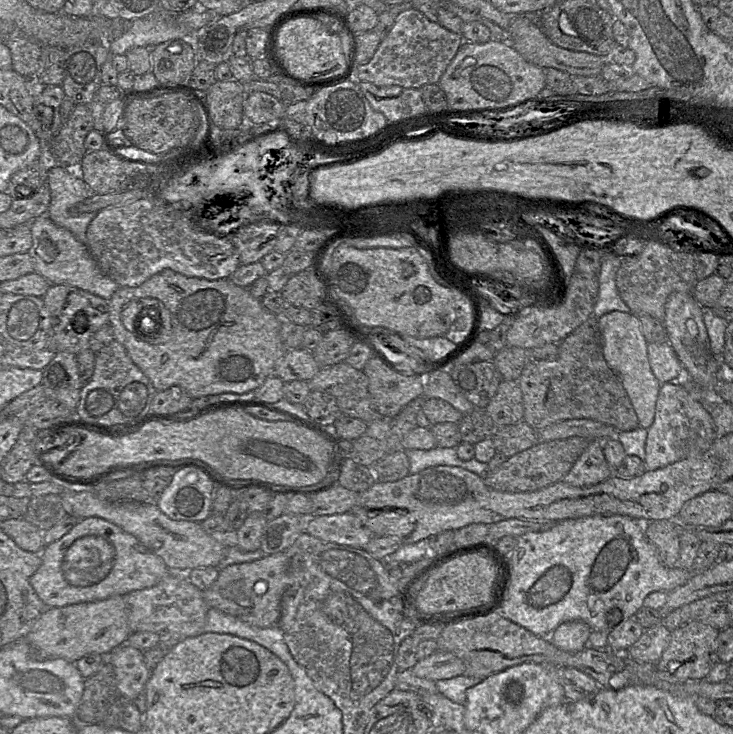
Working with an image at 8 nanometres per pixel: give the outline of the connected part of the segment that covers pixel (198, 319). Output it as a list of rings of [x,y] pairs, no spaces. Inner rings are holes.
[[[171,269],[151,276],[138,287],[121,287],[109,300],[109,324],[113,329],[114,339],[124,346],[133,363],[148,377],[157,391],[164,391],[178,386],[192,398],[200,398],[221,393],[243,394],[254,391],[265,380],[274,375],[276,362],[287,350],[281,340],[282,316],[268,311],[261,299],[253,297],[246,288],[237,286],[229,278],[207,280],[186,277]],[[154,298],[169,310],[171,317],[170,340],[166,343],[153,344],[138,339],[129,332],[121,320],[123,307],[131,300]]]

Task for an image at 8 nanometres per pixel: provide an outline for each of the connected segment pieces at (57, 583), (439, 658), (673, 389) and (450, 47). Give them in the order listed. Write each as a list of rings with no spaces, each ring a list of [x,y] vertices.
[[[98,517],[79,519],[78,523],[62,538],[46,545],[41,555],[42,563],[30,578],[30,583],[46,608],[64,607],[126,595],[132,591],[155,586],[171,572],[164,560],[136,537]]]
[[[436,650],[428,657],[418,660],[411,671],[417,677],[438,681],[463,675],[465,664],[451,652]]]
[[[684,383],[662,384],[654,421],[648,428],[645,444],[646,471],[654,471],[680,460],[700,456],[710,449],[717,437],[712,417],[701,403],[691,397]]]
[[[406,9],[397,15],[392,29],[382,39],[373,57],[366,64],[357,66],[354,78],[357,82],[370,82],[378,87],[399,86],[421,89],[425,85],[438,84],[463,42],[461,35],[430,21],[418,10]]]

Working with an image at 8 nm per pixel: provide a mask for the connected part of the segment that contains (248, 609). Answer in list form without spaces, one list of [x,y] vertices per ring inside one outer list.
[[[285,552],[219,569],[216,581],[203,597],[209,608],[215,608],[247,624],[259,628],[278,626],[281,616],[281,599],[288,585],[289,558]]]

